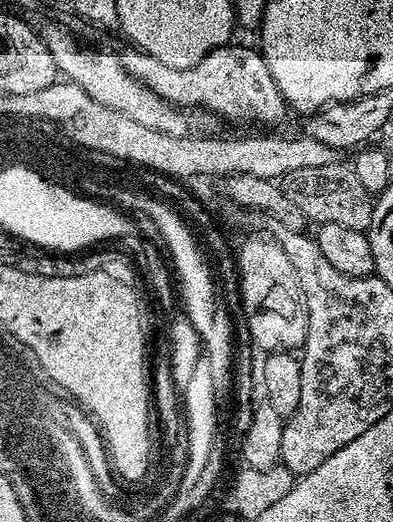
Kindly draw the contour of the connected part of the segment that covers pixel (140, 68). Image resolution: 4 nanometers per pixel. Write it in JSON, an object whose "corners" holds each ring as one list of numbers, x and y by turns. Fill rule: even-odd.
{"corners":[[237,43,221,45,219,49,204,55,196,67,187,69,164,67,164,63,152,59,147,53,141,53,139,49,130,47,127,50,120,57,122,66,136,80,156,91,156,95,163,97,169,105,176,105,179,109,205,111,226,121,255,121,258,125,274,125,288,113,287,103,257,48,249,49]]}

